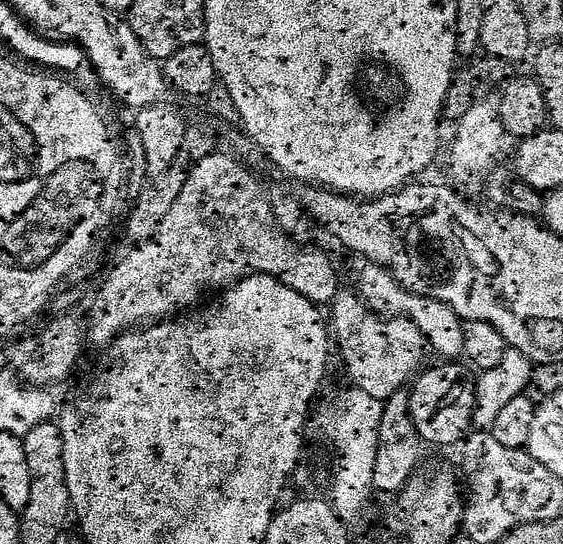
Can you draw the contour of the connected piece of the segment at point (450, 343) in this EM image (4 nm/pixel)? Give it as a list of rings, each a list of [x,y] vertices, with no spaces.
[[[363,260],[362,265],[354,269],[354,285],[363,303],[370,308],[371,313],[383,318],[406,317],[421,331],[425,344],[430,345],[439,353],[442,359],[458,359],[462,357],[462,321],[443,301],[427,297],[413,288],[401,285],[394,274],[385,265],[377,265]]]

